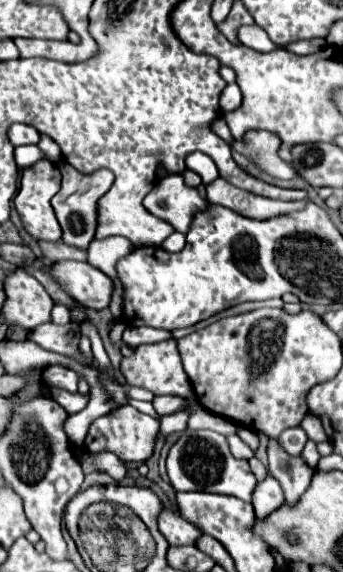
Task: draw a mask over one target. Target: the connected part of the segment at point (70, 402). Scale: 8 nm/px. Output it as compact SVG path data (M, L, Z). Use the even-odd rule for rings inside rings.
M50 388L50 398L54 398L58 404L62 404L68 410L68 414L84 410L90 400L88 394L70 394L66 390L56 390L56 388Z

